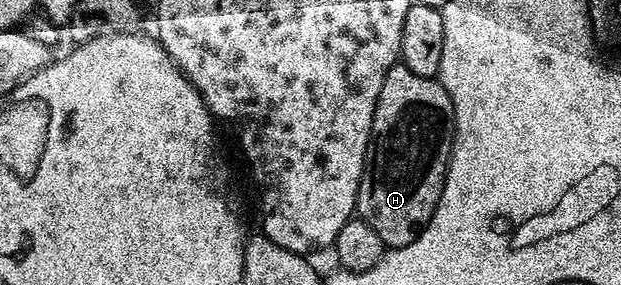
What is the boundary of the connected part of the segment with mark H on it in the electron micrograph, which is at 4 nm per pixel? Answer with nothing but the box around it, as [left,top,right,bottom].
[355,62,455,248]

